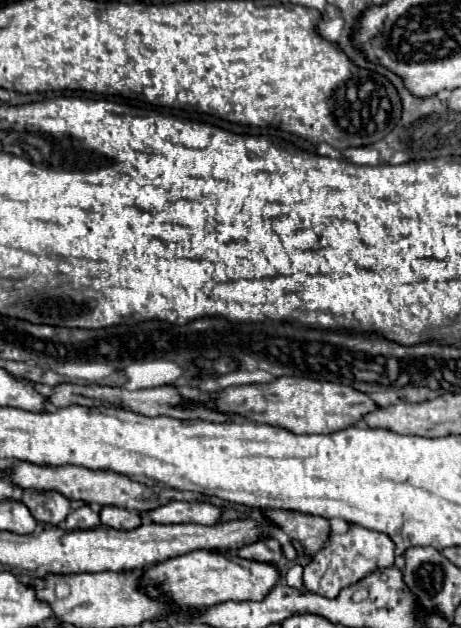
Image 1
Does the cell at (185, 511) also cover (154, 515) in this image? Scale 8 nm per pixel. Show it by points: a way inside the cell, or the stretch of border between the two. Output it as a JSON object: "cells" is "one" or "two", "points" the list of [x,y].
{"cells":"one","points":[[184,514]]}

